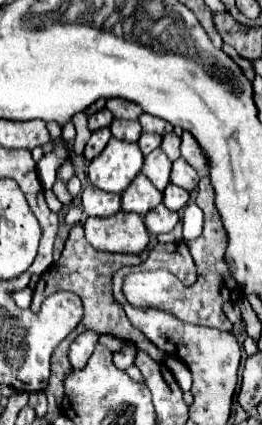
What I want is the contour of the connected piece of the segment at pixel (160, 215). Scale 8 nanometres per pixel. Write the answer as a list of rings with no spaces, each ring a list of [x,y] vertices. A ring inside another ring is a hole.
[[[157,205],[157,209],[151,209],[145,215],[145,225],[151,235],[169,233],[177,225],[177,221],[179,221],[179,215],[175,211],[165,209],[165,205]]]

